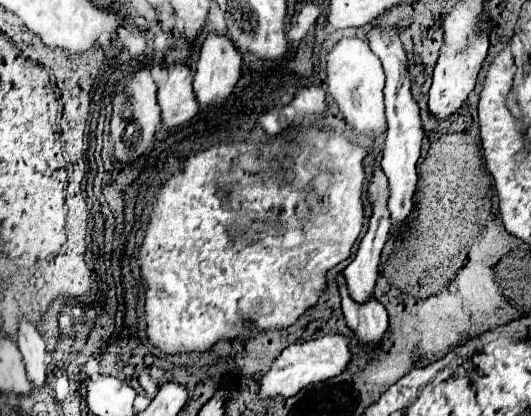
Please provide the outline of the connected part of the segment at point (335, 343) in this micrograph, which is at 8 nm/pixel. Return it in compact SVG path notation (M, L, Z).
M327 334L323 338L317 340L309 340L309 342L297 342L287 346L281 356L273 362L271 370L261 378L261 398L271 398L271 396L281 396L281 398L289 398L295 396L301 388L309 386L309 384L317 384L329 378L335 378L339 374L343 374L351 362L351 338L343 336L343 334Z

